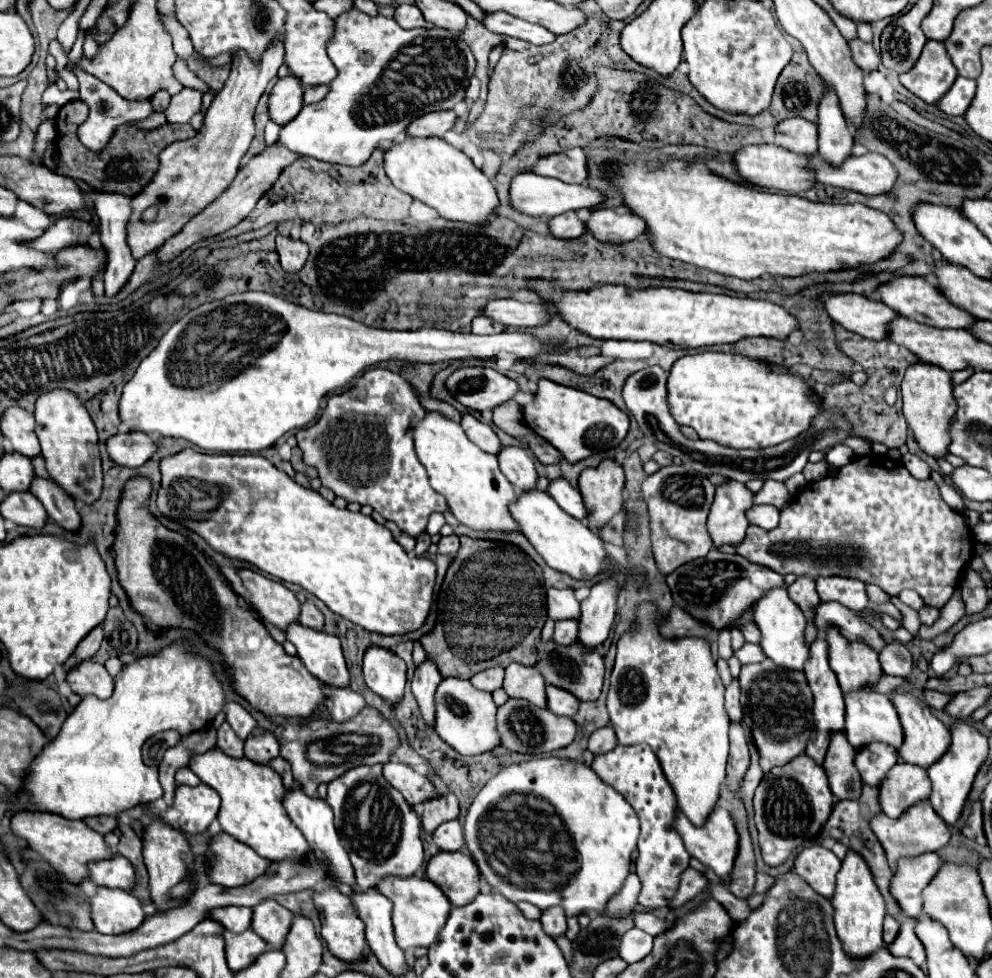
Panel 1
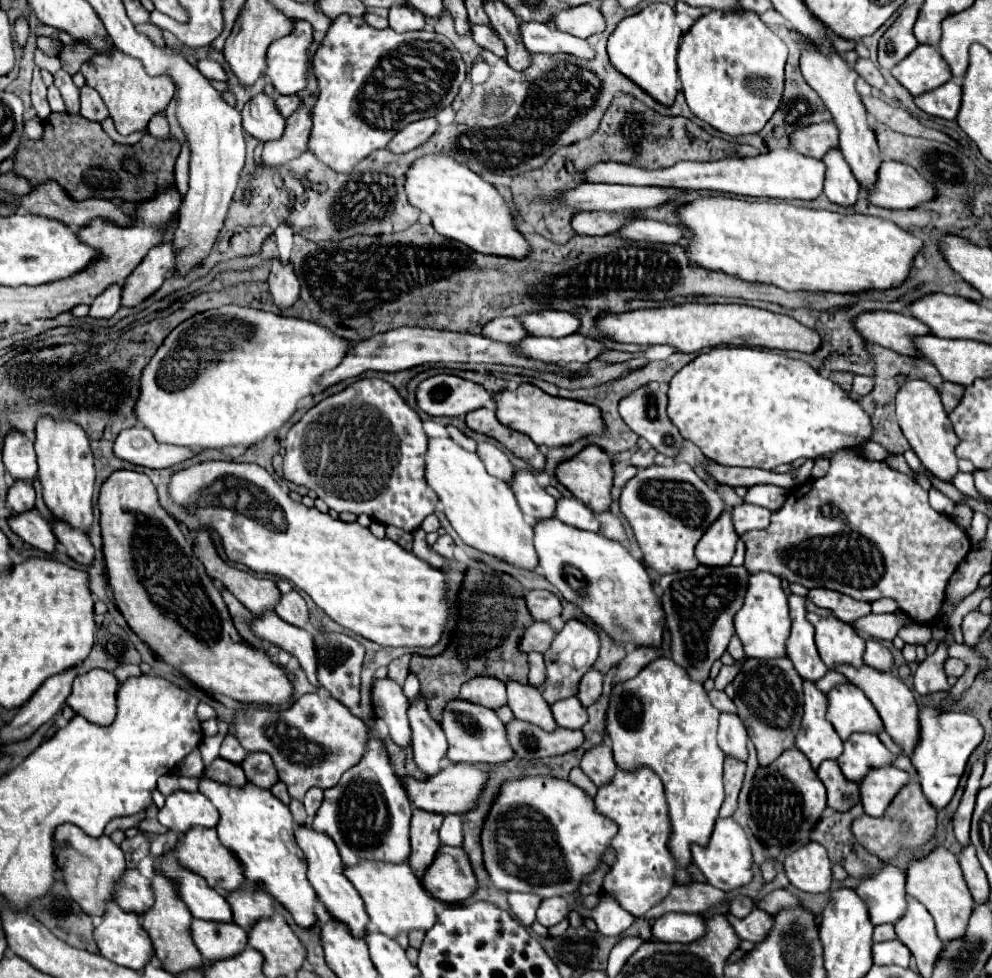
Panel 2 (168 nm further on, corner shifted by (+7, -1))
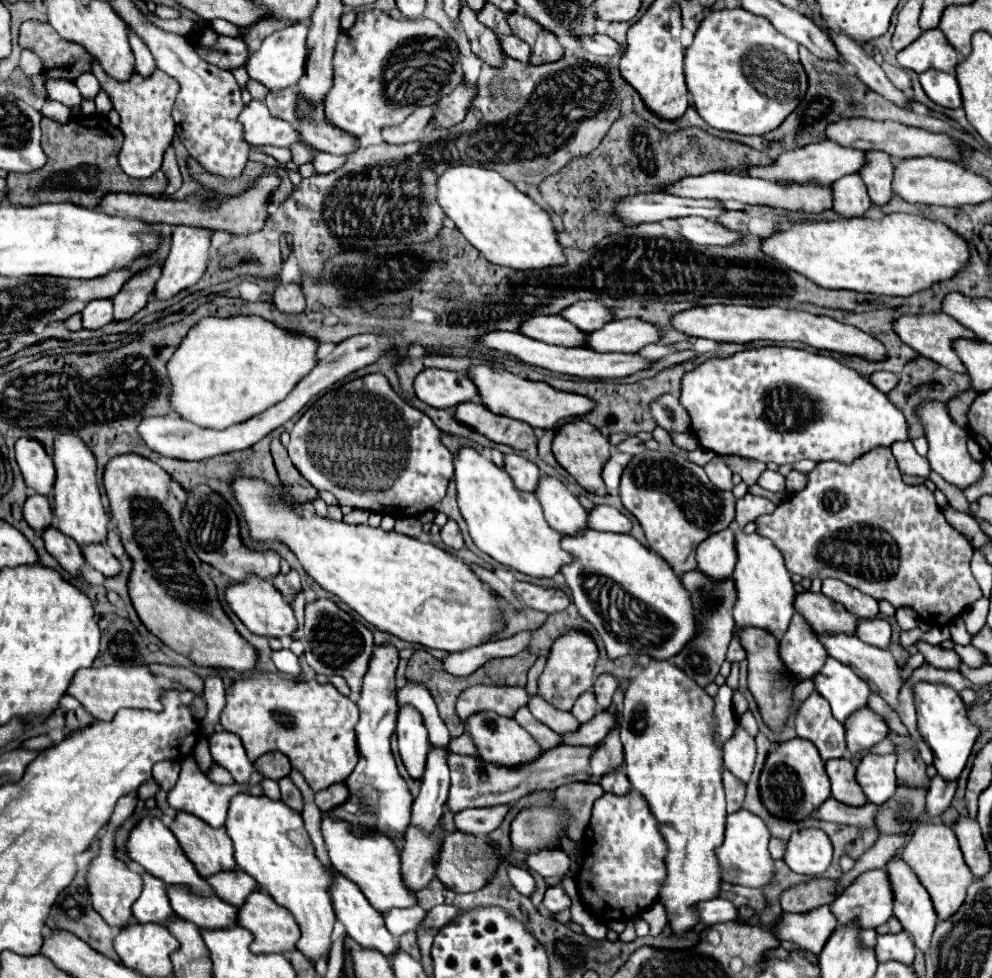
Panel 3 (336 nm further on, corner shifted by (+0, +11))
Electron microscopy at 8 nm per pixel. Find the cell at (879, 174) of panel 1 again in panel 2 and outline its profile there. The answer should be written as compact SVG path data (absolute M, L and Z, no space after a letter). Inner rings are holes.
M883 162L877 174L877 186L867 192L871 204L887 210L909 210L933 200L937 188L929 184L915 168L901 162Z

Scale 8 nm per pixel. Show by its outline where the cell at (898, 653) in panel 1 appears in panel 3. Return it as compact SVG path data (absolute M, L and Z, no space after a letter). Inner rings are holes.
M880 618L860 620L856 628L856 636L870 646L886 650L890 646L890 624Z

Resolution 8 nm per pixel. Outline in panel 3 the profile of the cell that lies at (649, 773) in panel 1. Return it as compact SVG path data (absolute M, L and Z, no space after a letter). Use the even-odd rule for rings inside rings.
M630 788L624 796L604 794L594 802L586 830L586 852L576 878L582 904L600 920L632 920L650 908L666 880L666 840L646 798Z

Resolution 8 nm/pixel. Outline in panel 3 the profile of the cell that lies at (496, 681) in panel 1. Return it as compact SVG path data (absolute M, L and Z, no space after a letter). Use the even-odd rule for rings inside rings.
M476 684L472 688L466 688L456 704L456 712L460 720L466 720L472 712L482 710L494 710L502 716L514 716L514 712L524 706L528 700L528 694L524 688L518 686L486 686Z

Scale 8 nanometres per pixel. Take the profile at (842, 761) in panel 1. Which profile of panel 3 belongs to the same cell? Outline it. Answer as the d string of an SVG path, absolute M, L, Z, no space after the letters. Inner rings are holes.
M848 758L828 760L826 772L832 784L832 798L848 806L860 806L868 802L856 780L856 766Z

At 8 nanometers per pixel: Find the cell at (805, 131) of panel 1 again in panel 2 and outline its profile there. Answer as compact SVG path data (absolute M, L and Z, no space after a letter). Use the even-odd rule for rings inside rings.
M821 122L811 124L807 128L799 128L791 136L791 148L811 158L823 158L825 152L839 148L837 126L833 122Z

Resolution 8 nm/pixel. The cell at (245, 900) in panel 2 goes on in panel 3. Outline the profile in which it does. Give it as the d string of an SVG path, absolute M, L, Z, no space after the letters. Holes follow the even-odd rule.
M242 870L220 872L220 874L210 876L206 880L212 882L212 888L218 898L222 898L224 902L228 902L236 908L240 908L246 902L246 898L258 888L256 880L252 880L252 876L248 876Z

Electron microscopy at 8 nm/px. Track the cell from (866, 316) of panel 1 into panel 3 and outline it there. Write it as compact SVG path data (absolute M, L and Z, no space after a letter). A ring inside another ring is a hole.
M932 312L932 314L902 314L896 320L892 320L894 332L900 336L904 344L908 344L912 350L916 350L920 356L932 358L938 364L944 364L946 368L952 368L956 372L966 372L960 358L952 350L952 340L956 338L974 338L972 332L968 332L962 324L958 324L952 316L944 312Z

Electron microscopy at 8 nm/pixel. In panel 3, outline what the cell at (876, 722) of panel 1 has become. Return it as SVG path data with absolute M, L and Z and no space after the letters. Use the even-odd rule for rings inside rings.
M830 658L814 678L816 690L830 702L832 714L838 722L844 722L856 710L868 706L872 694L870 686L846 664Z

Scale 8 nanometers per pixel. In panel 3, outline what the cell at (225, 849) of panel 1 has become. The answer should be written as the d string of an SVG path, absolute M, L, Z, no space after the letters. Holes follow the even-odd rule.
M178 812L178 816L174 818L174 822L170 824L170 830L174 832L174 836L178 838L184 854L188 856L188 860L192 860L192 864L196 866L196 870L200 872L200 876L208 878L212 874L218 872L230 872L236 870L236 860L234 860L234 846L230 836L226 834L224 826L222 828L212 828L210 824L206 824L204 820L200 820L198 816L192 814L184 814Z

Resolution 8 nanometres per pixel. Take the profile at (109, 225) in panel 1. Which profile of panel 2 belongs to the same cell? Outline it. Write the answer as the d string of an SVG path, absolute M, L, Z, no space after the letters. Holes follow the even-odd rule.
M113 284L97 296L89 308L89 318L111 318L121 304L121 284Z

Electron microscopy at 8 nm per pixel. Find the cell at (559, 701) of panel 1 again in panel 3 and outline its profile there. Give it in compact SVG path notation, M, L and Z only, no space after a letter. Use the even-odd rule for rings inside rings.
M584 692L582 696L578 696L578 700L574 702L574 706L572 706L570 712L572 712L572 716L574 716L580 724L588 722L588 720L598 712L598 704L596 704L594 694L592 694L592 692Z

